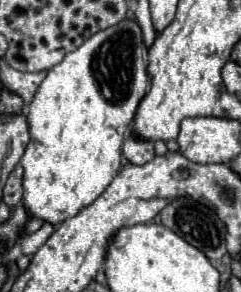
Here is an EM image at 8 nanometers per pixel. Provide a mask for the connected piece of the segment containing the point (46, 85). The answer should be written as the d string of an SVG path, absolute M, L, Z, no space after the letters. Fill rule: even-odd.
M126 18L116 26L96 32L74 52L66 54L60 64L48 70L26 116L30 122L30 144L20 160L24 168L24 206L30 216L38 216L50 224L60 224L90 206L112 182L120 170L122 140L134 122L140 100L148 90L146 48L140 24Z

